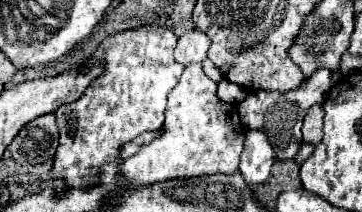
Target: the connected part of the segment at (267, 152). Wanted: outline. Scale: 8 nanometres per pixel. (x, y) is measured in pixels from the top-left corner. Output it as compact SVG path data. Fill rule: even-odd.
M248 131L240 155L240 173L248 185L264 183L274 165L274 149L262 131Z

